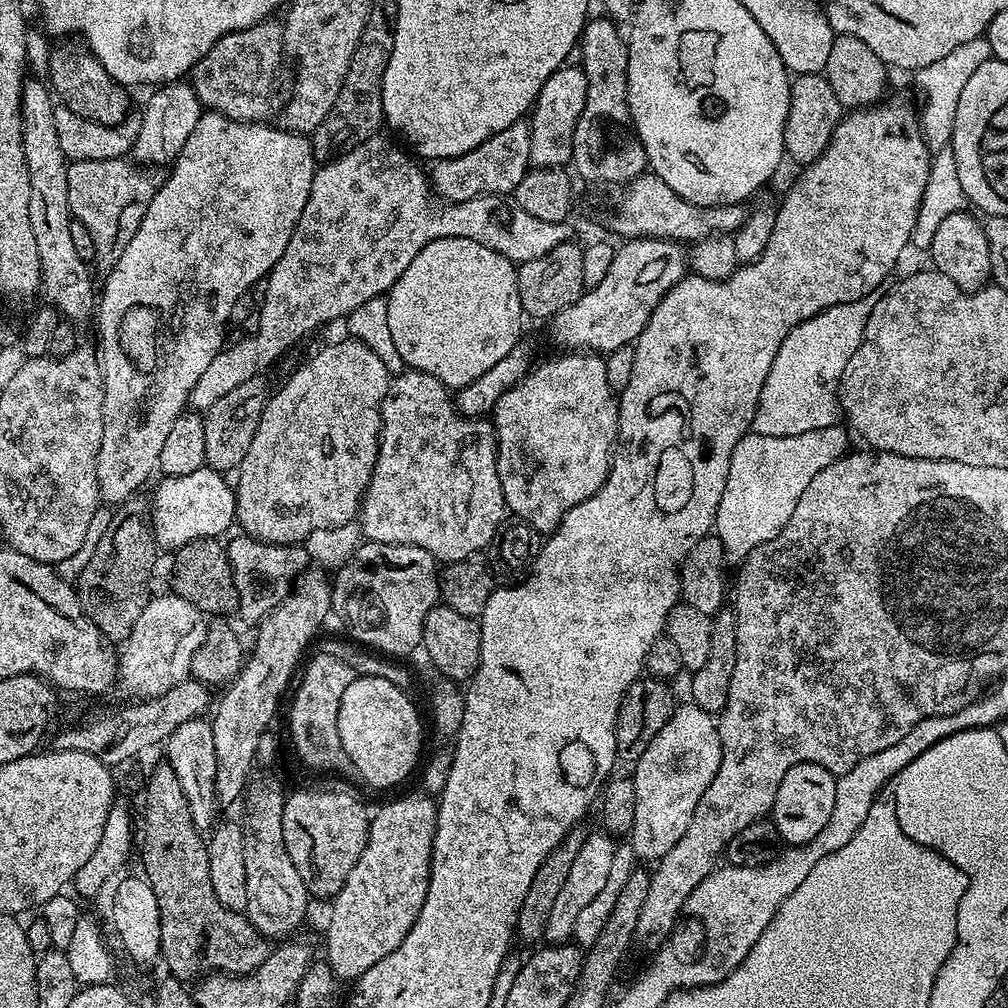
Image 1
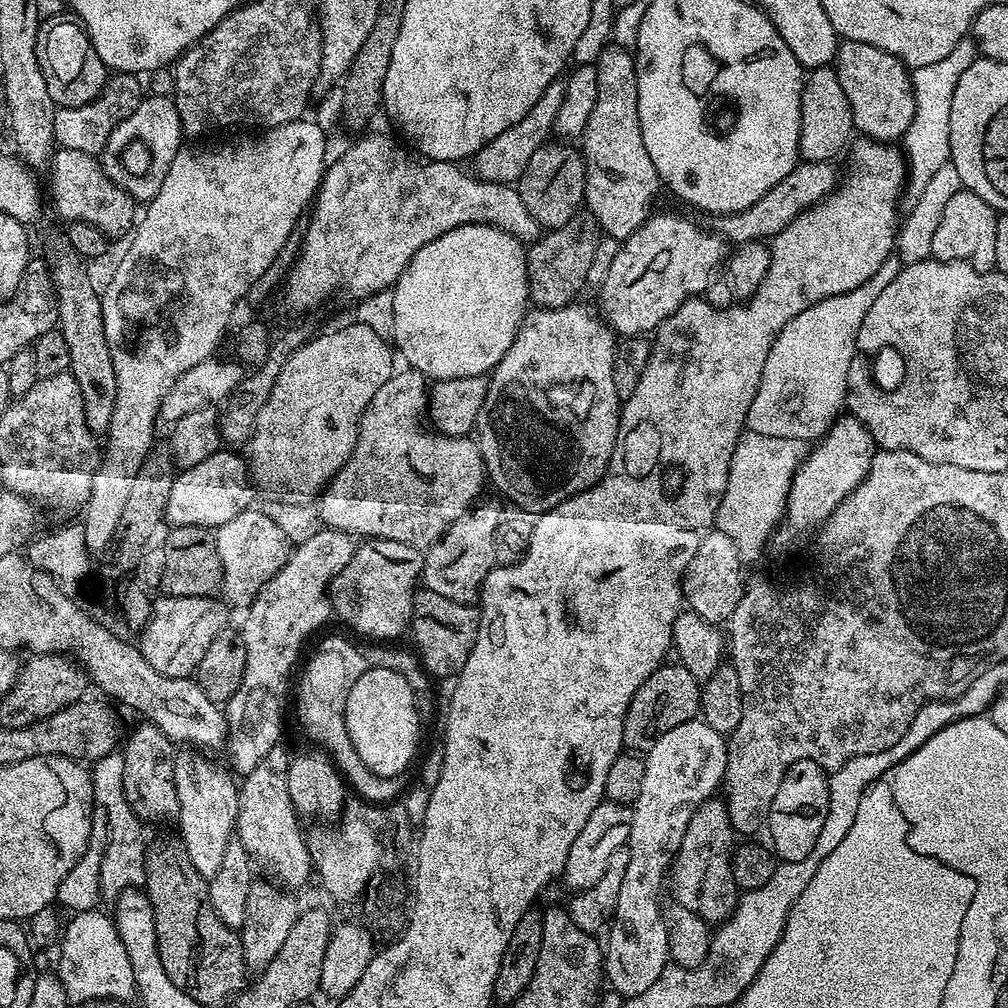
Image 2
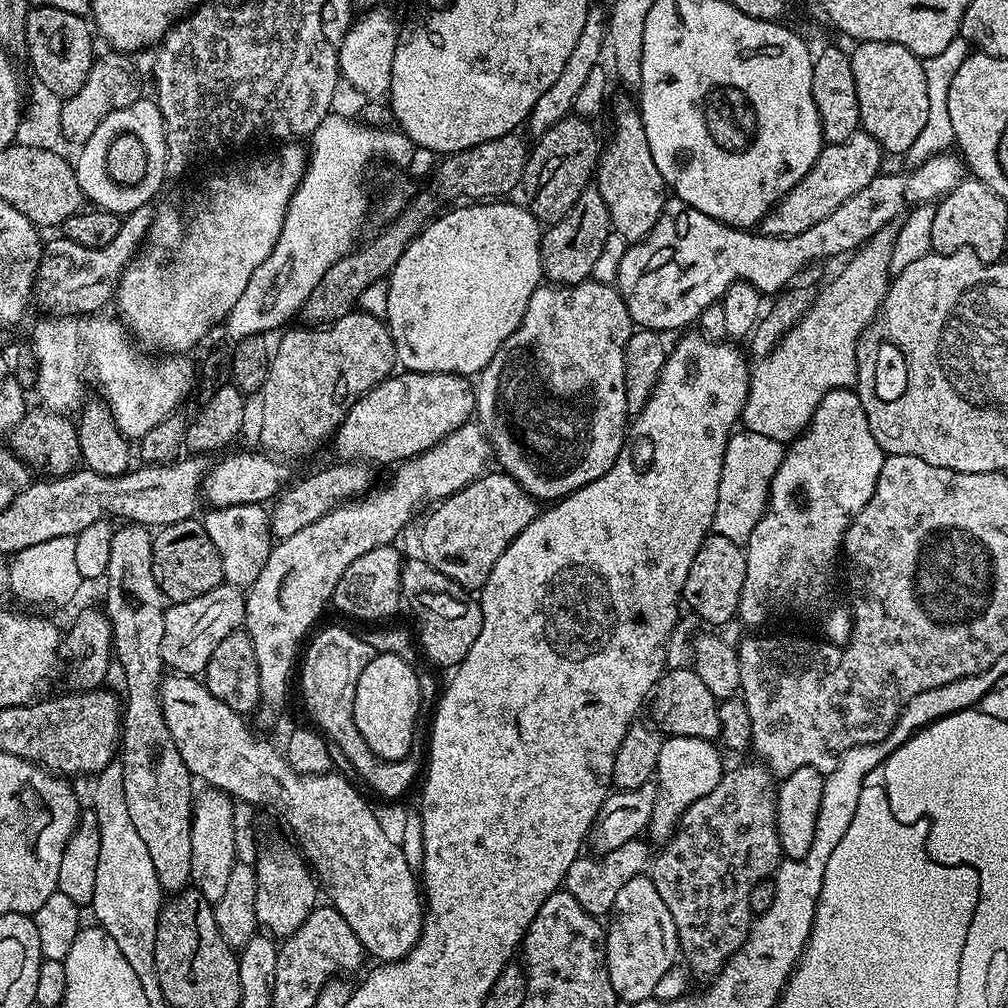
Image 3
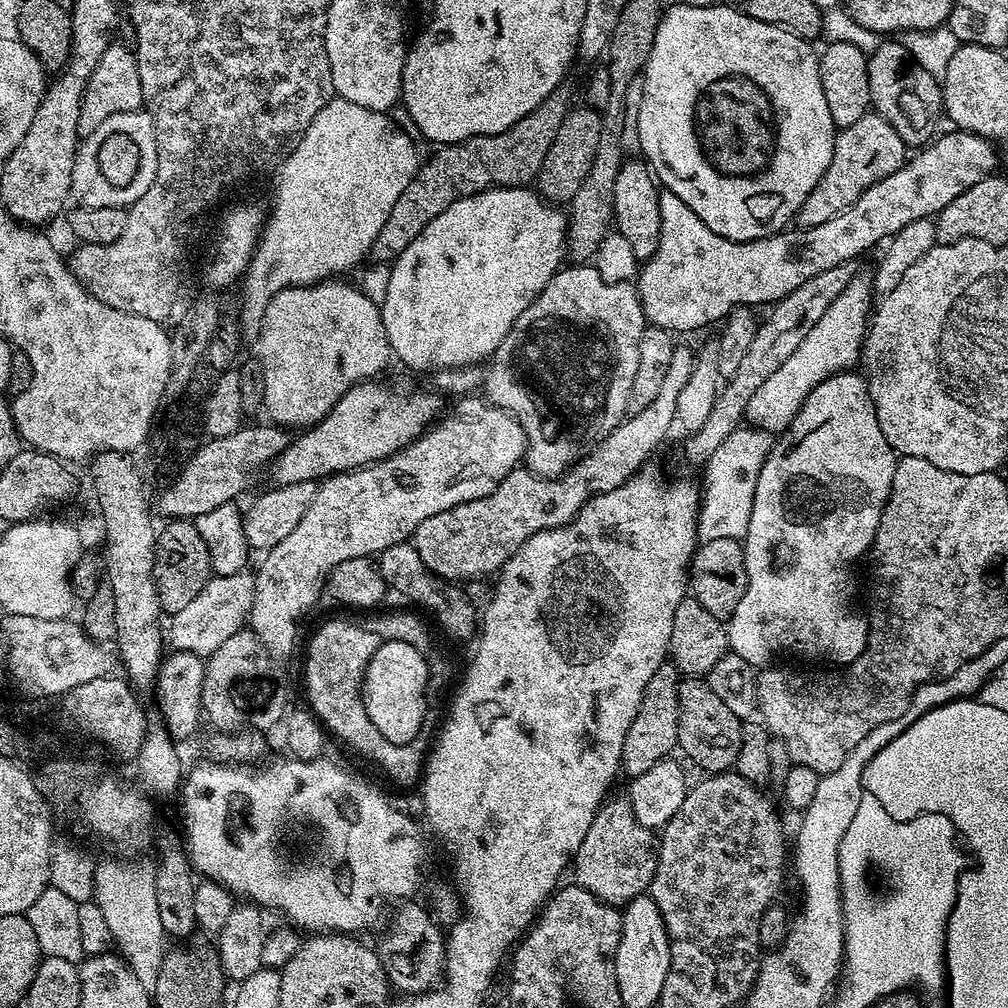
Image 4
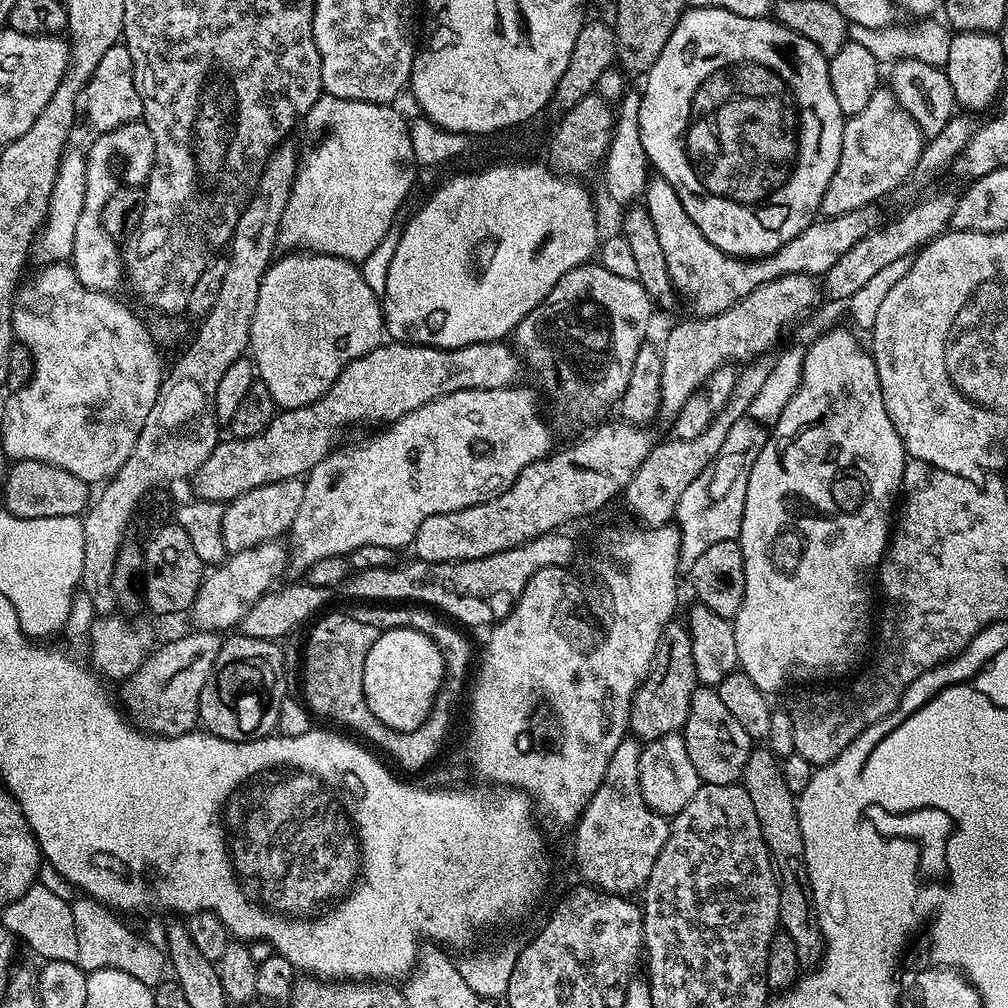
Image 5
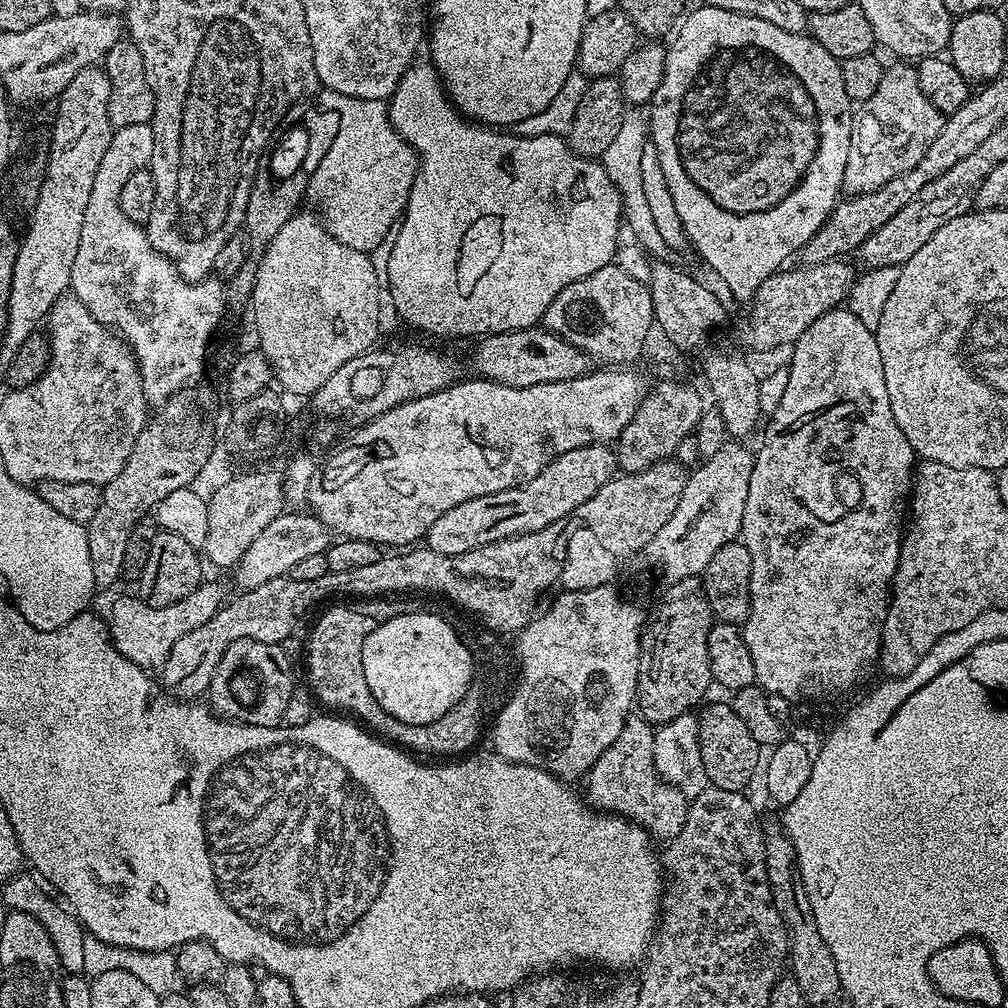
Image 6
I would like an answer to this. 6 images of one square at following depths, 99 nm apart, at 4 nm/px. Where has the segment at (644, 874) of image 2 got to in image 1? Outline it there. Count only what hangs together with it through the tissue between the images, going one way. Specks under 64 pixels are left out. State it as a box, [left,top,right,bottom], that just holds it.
[630,702,722,862]

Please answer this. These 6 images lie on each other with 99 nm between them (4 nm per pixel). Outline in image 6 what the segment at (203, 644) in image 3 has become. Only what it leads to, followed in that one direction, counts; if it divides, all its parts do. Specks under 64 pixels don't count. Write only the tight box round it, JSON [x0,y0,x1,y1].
[234,510,334,590]

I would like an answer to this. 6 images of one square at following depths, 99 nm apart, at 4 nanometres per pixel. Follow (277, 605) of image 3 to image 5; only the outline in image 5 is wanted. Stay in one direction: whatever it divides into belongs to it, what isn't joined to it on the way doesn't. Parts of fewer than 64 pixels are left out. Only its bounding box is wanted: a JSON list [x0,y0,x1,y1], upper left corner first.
[290,386,553,570]

